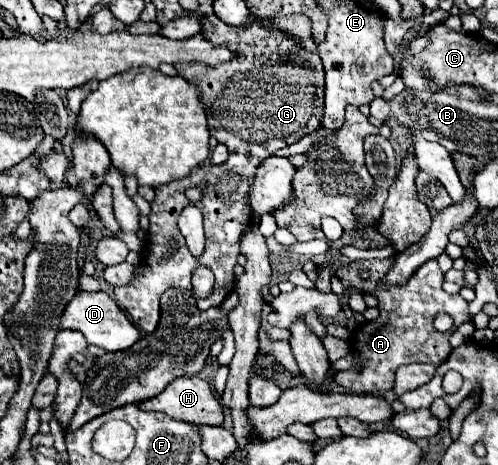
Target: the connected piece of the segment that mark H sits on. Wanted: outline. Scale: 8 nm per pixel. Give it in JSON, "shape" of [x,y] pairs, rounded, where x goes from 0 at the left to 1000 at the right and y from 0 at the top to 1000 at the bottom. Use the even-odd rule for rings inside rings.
{"shape":[[[373,809],[369,813],[353,813],[313,856],[277,865],[277,877],[285,877],[285,882],[309,882],[309,886],[329,886],[329,890],[337,890],[349,903],[382,908],[382,912],[394,912],[394,916],[446,916],[446,908],[450,908],[446,869],[438,865],[438,856],[426,843],[422,826],[414,817],[394,813],[394,809],[386,809],[386,813],[373,813]]]}

